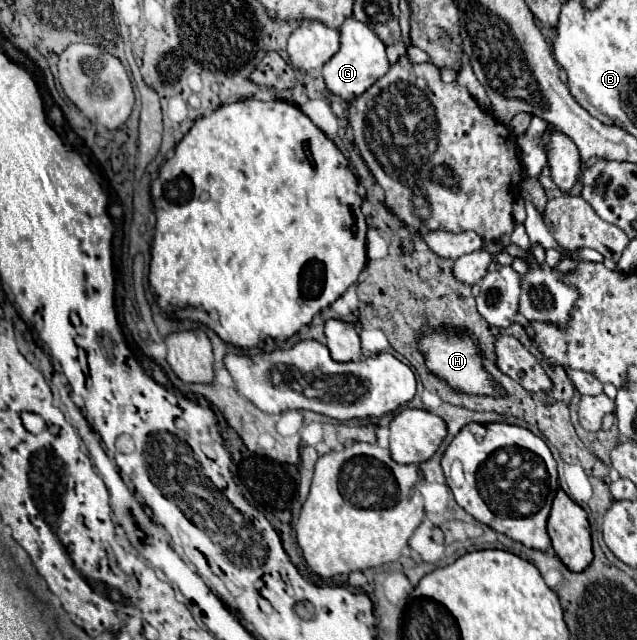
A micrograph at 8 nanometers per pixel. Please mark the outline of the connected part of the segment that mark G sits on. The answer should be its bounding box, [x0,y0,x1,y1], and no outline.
[322,18,390,100]

